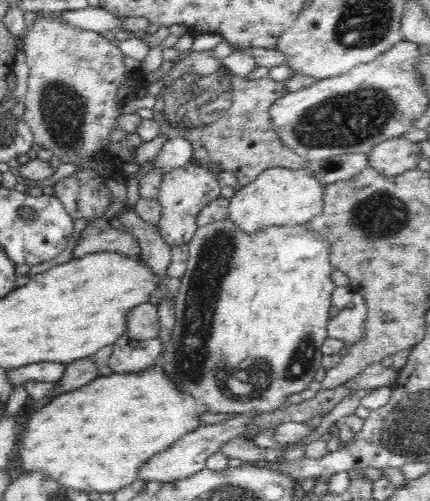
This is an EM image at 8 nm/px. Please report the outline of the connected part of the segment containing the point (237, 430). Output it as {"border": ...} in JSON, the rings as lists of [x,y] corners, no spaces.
{"border":[[[231,413],[231,418],[227,418],[223,423],[200,426],[197,430],[185,434],[183,438],[177,442],[173,442],[155,458],[146,460],[142,467],[138,470],[136,478],[139,480],[158,480],[161,482],[171,482],[181,480],[203,470],[206,467],[206,460],[214,453],[221,450],[222,445],[237,436],[245,436],[247,434],[247,426],[253,424],[252,418],[257,414],[241,414]]]}

